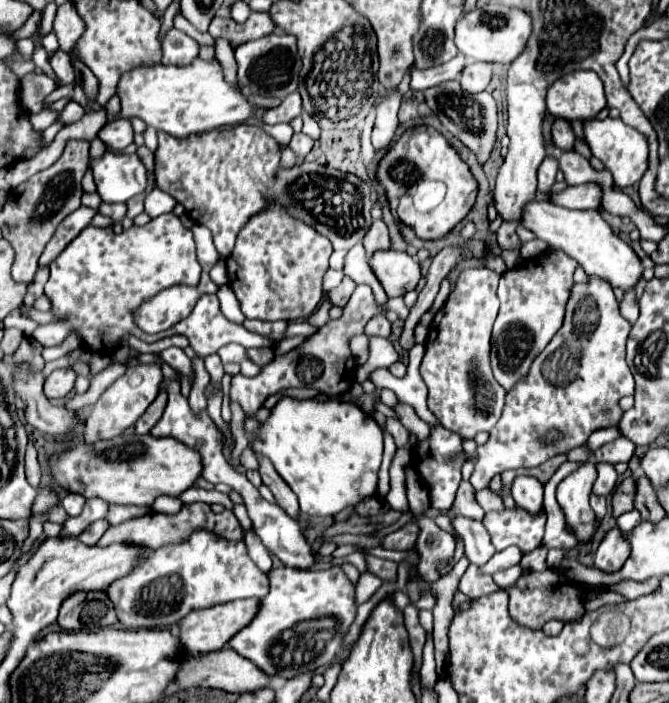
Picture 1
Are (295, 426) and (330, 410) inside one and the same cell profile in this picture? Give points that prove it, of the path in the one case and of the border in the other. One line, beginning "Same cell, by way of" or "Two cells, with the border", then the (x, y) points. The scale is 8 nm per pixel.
Same cell, by way of (312, 419)

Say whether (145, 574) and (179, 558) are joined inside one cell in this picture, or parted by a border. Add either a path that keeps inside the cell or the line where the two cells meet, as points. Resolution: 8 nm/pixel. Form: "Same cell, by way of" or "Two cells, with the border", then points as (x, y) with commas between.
Same cell, by way of (163, 570)

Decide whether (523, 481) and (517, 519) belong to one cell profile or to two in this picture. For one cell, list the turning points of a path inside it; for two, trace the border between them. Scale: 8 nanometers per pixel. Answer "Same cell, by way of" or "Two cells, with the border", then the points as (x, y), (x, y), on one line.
Two cells, with the border (517, 506), (526, 510), (527, 513), (533, 515), (541, 514), (544, 512)

